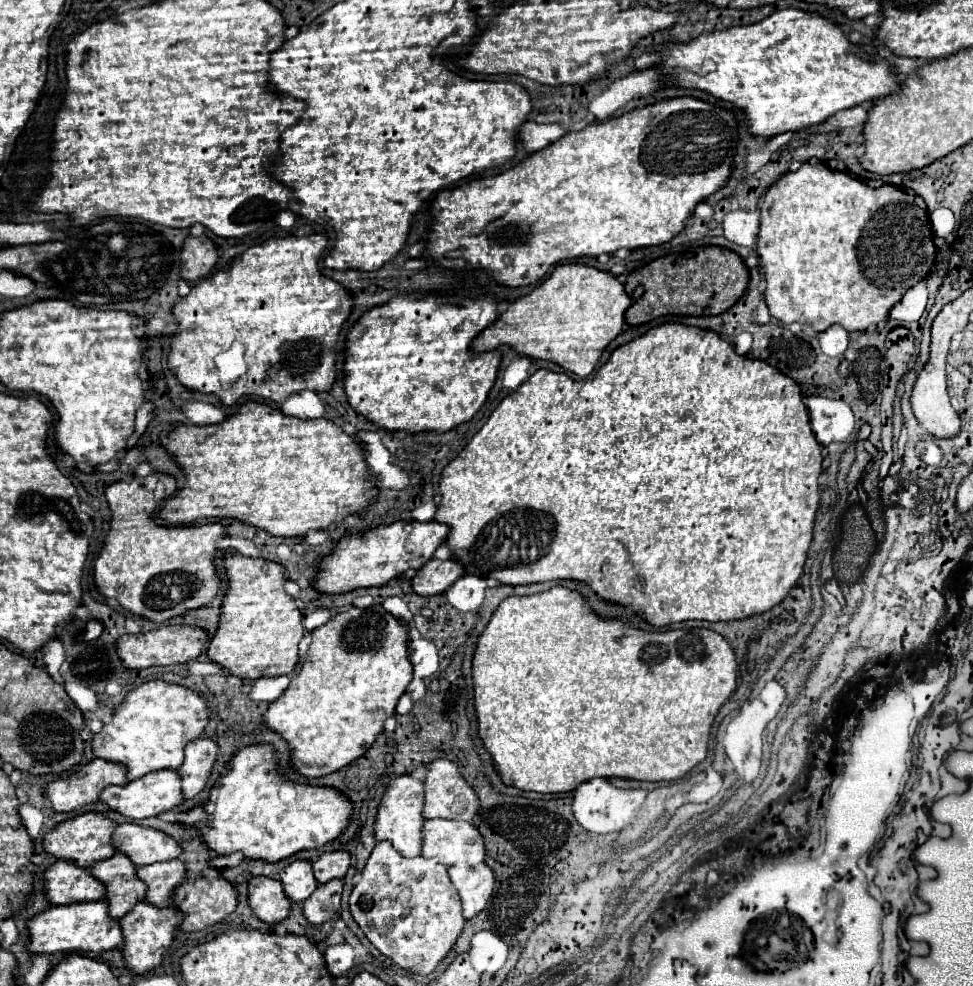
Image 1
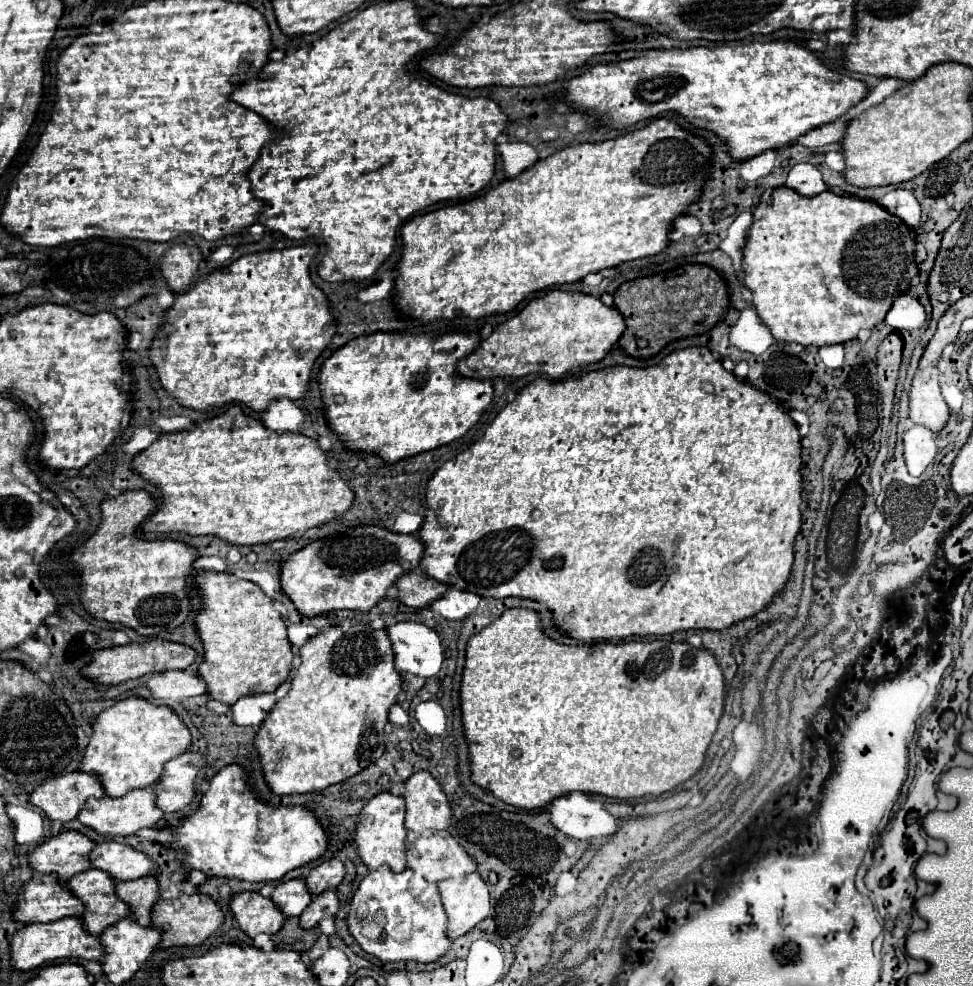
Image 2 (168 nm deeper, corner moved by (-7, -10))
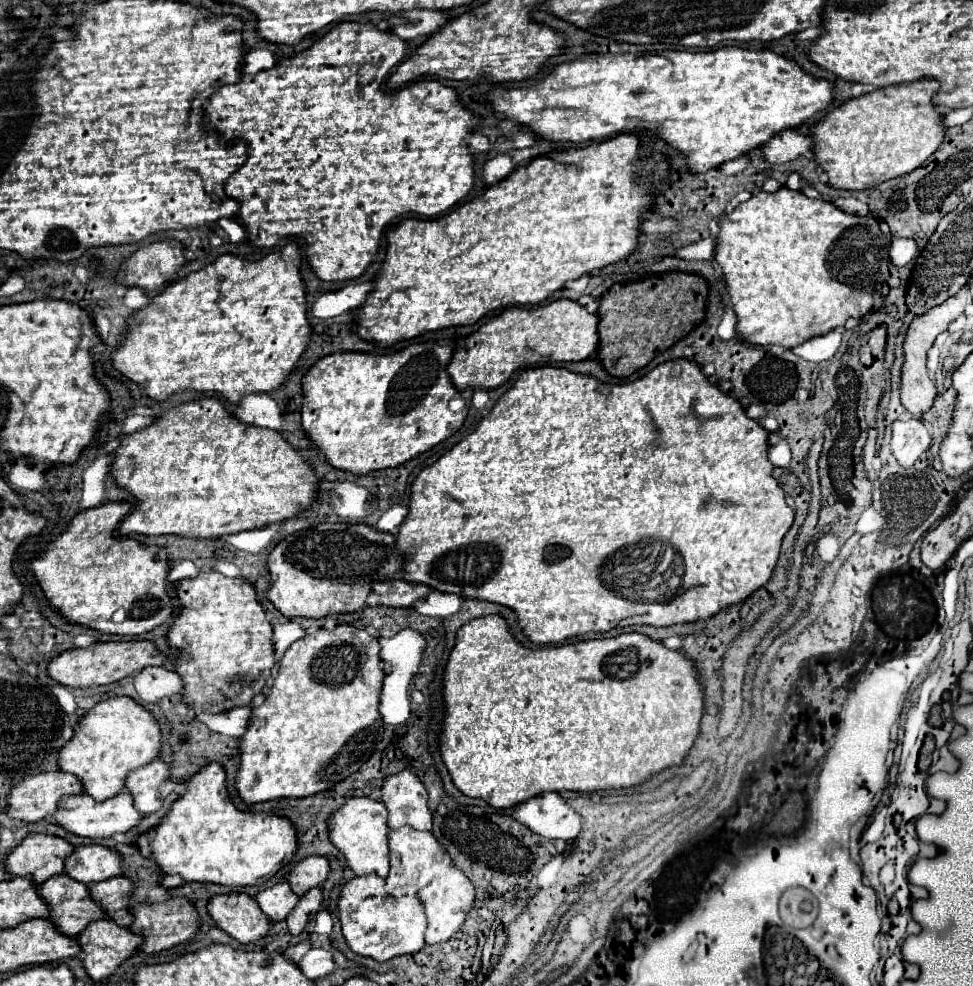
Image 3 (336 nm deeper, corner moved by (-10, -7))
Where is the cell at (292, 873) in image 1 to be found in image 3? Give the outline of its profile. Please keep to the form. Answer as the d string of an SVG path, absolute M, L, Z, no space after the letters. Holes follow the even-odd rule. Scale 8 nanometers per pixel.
M281 881L261 891L255 899L259 901L259 907L271 921L283 921L291 913L291 909L295 909L295 905L299 903L299 897L291 891L287 881Z

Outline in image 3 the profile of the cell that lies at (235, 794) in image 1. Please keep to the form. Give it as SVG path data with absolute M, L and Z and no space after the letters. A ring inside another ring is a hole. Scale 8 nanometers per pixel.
M209 763L207 767L203 767L197 775L193 775L189 781L187 781L187 793L183 797L179 797L171 811L167 813L165 821L157 825L157 837L151 841L151 849L153 849L153 859L157 861L157 865L161 865L161 869L167 873L167 875L173 875L173 873L179 873L185 881L201 881L201 883L219 883L219 885L261 885L265 883L267 879L271 879L283 865L291 863L293 857L295 857L295 829L291 829L291 821L283 821L283 817L279 815L273 815L273 813L253 813L253 811L239 811L231 797L229 797L229 791L225 787L225 769L219 765L219 763Z

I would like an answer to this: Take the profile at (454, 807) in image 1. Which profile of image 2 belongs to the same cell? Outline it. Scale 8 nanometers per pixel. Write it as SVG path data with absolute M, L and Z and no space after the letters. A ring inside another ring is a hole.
M414 772L406 780L406 790L402 794L406 804L404 826L412 832L424 830L444 830L452 816L448 808L448 798L442 786L428 772Z

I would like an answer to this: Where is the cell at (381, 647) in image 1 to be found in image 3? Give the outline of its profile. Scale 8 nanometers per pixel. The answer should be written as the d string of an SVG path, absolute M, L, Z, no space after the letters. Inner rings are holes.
M337 625L333 631L327 629L319 629L317 633L309 633L303 639L295 641L287 653L283 655L283 659L279 661L279 673L275 677L275 683L269 691L269 695L265 697L265 701L253 709L253 717L249 721L249 727L245 731L245 735L241 737L239 743L239 751L241 751L241 767L237 773L237 791L241 795L241 799L245 803L259 803L259 801L269 801L269 799L281 799L281 797L309 797L315 795L319 791L331 789L337 781L347 779L349 775L353 775L355 771L361 769L361 765L365 765L369 761L369 757L377 751L377 745L383 739L383 719L379 717L379 693L383 691L383 661L379 657L381 645L379 639L373 635L367 635L369 631L361 629L361 627L351 627L351 625Z

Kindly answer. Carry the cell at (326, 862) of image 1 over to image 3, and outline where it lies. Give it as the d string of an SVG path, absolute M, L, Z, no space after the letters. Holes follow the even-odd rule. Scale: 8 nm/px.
M307 857L307 859L299 861L293 867L287 881L289 881L291 889L301 897L309 889L323 885L327 881L329 873L331 873L329 859L325 859L325 857Z

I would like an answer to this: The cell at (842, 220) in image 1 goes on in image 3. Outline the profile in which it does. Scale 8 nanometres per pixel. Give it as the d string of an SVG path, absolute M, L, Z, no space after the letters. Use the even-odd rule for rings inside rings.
M779 187L779 191L775 191L775 193L759 191L749 201L739 203L733 209L733 213L727 215L725 221L721 221L715 261L721 265L723 279L727 281L727 295L731 299L729 305L733 307L733 311L737 313L737 319L739 319L739 323L737 323L739 335L743 339L755 343L755 345L781 345L781 347L793 349L795 345L801 345L803 341L809 341L815 335L821 337L823 333L831 333L831 329L835 329L835 327L845 327L845 321L849 317L861 321L867 313L873 311L875 297L883 297L883 289L887 287L887 281L891 277L891 269L889 269L891 257L889 257L889 251L887 251L889 247L891 247L891 237L881 231L881 223L873 215L859 217L859 215L853 215L853 213L845 213L833 201L809 199L801 191L791 191L787 187Z

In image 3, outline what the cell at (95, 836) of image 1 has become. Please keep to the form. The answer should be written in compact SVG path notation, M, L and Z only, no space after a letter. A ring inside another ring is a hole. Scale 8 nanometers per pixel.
M27 835L7 857L7 871L21 877L33 877L37 885L65 871L65 859L75 847L55 835Z

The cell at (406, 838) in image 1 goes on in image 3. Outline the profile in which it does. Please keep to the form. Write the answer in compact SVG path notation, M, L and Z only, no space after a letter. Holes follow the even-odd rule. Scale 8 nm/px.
M359 797L349 799L329 821L329 833L335 847L345 855L349 867L357 875L377 873L381 877L387 877L389 873L389 845L387 845L387 809L379 799L371 797Z

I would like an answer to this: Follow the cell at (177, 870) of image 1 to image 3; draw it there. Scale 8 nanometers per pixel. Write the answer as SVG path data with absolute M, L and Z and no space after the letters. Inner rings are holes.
M113 877L109 881L91 885L91 897L95 901L101 901L101 907L107 911L107 915L121 927L129 927L135 919L129 911L133 891L135 883L129 877Z

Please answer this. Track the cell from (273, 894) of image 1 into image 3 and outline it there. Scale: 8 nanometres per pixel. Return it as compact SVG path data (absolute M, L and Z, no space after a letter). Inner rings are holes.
M245 893L211 897L209 915L217 923L217 927L227 931L239 943L259 941L271 927L271 919L263 915L255 897Z

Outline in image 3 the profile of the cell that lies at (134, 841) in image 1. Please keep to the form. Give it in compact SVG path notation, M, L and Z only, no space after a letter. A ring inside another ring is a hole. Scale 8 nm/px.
M81 845L75 847L67 859L65 873L83 883L99 883L111 877L123 875L123 855L103 845Z

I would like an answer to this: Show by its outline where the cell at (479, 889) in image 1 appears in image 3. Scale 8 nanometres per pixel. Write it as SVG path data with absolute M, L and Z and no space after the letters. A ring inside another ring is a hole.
M451 869L451 873L445 873L437 879L433 879L429 885L425 885L421 891L419 891L419 899L423 901L425 905L425 913L427 913L427 943L433 945L433 943L445 943L449 941L459 929L461 925L465 923L471 907L475 905L475 885L473 881L459 869Z

